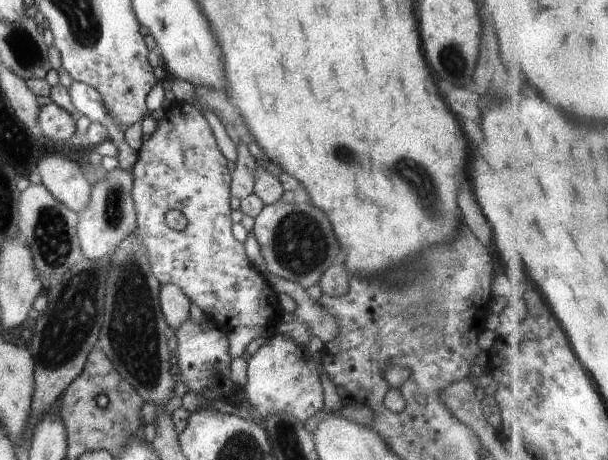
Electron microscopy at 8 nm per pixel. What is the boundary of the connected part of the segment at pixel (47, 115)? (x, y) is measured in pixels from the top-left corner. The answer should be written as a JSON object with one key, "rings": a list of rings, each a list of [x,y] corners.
{"rings":[[[49,103],[39,108],[37,124],[41,126],[43,135],[53,142],[73,141],[76,120],[65,109],[57,107],[55,103]]]}

